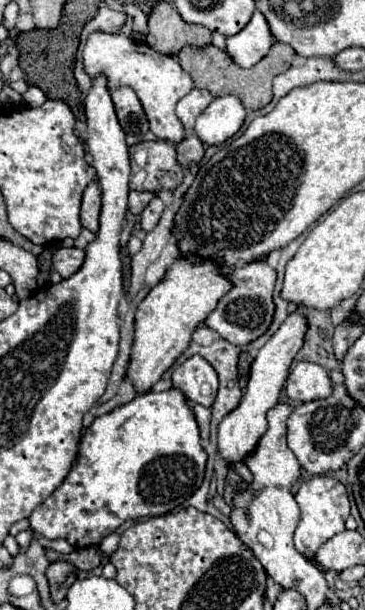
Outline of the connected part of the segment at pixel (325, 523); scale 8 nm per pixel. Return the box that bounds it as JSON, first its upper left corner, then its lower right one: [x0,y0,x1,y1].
[295,476,349,562]

